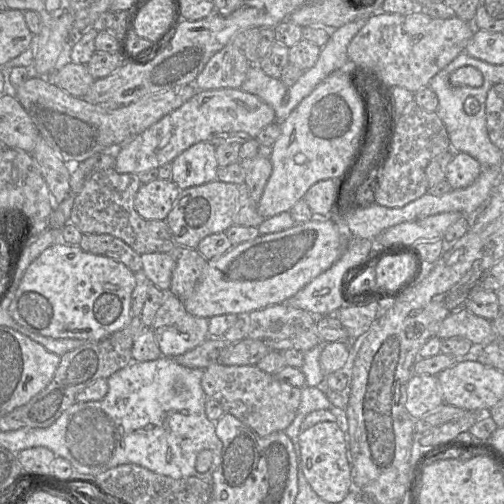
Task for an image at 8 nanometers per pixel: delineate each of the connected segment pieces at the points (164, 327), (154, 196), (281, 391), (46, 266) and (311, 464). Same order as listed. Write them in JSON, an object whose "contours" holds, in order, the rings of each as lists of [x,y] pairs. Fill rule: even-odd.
{"contours":[[[[166,292],[151,325],[161,355],[177,358],[203,343],[210,337],[209,319],[188,313],[182,300]]],[[[158,179],[141,185],[134,198],[134,208],[145,220],[165,220],[180,191],[173,181]]],[[[210,365],[203,372],[201,386],[208,399],[218,401],[225,413],[235,416],[261,437],[285,431],[295,418],[301,402],[302,388],[281,382],[256,365]]],[[[55,242],[28,266],[8,311],[19,325],[45,337],[100,341],[130,322],[135,285],[134,273],[123,263]]],[[[323,421],[301,432],[299,447],[304,476],[315,493],[326,502],[341,502],[353,489],[353,482],[344,433],[338,423]]]]}

